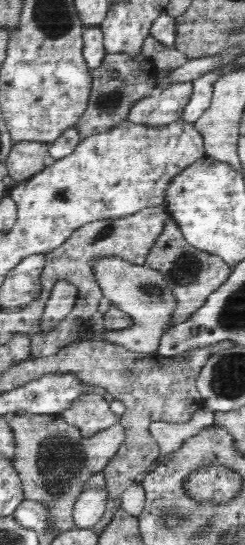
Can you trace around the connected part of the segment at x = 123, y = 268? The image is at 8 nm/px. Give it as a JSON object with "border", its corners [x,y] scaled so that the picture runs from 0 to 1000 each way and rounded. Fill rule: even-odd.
{"border":[[[412,472],[380,490],[380,503],[416,532],[416,543],[543,585],[543,598],[498,606],[433,606],[416,615],[437,628],[506,635],[555,648],[641,648],[649,628],[702,600],[722,549],[665,505],[616,490],[551,486],[478,472]]]}

